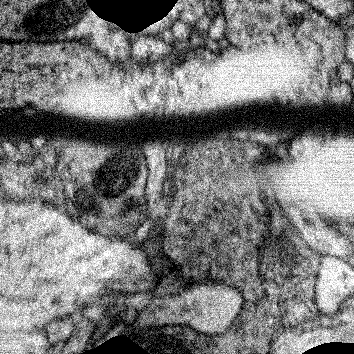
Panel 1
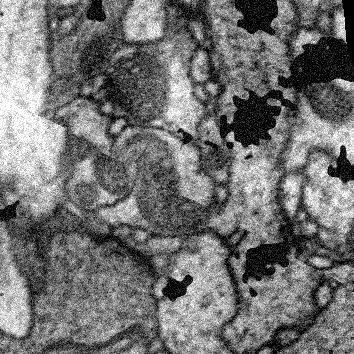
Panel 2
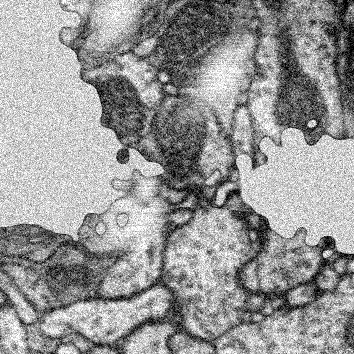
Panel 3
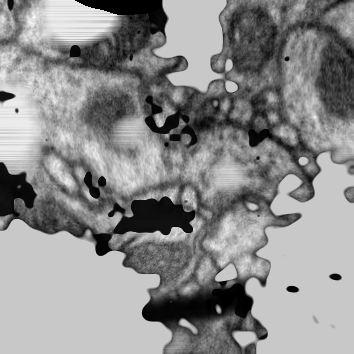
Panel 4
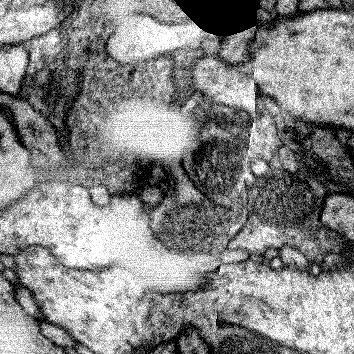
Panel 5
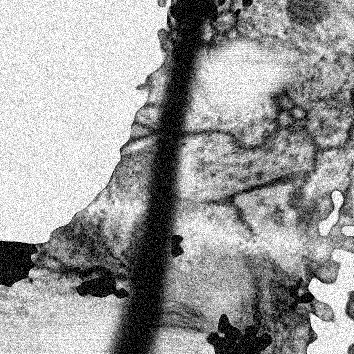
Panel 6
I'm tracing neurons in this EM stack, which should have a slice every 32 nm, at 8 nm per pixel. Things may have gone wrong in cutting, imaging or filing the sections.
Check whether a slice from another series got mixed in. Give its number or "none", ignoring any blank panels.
none

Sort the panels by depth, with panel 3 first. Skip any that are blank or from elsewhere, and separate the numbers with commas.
3, 4, 6, 5, 1, 2

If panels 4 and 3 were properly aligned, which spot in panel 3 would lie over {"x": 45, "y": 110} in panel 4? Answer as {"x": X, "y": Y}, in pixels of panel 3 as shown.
{"x": 290, "y": 32}

